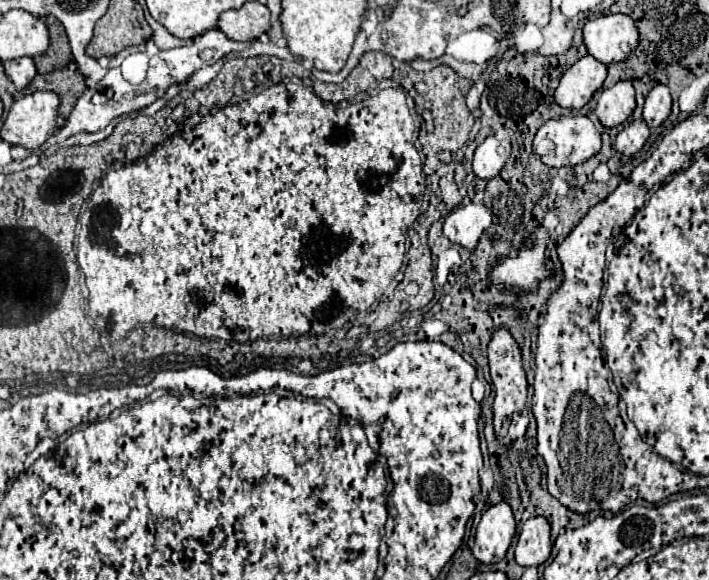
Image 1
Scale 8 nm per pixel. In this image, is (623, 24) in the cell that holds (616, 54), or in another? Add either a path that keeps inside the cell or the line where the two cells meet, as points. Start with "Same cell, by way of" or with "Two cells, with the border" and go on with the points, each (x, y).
Same cell, by way of (614, 49)

